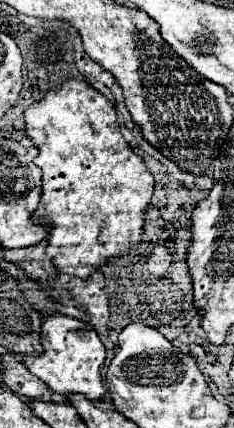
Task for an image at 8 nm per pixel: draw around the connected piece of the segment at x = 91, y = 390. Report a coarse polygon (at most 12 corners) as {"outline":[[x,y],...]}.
{"outline":[[49,314],[21,362],[53,392],[105,394],[91,322]]}

